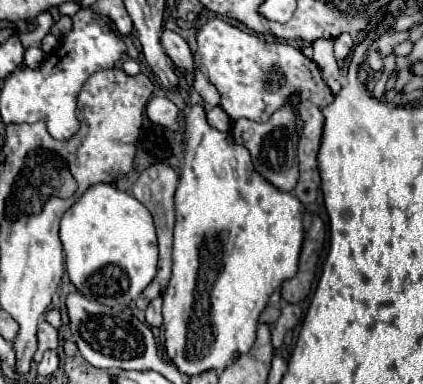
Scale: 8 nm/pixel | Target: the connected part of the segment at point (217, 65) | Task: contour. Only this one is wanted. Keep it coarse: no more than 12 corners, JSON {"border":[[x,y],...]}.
{"border":[[224,19],[198,29],[198,55],[232,121],[264,123],[296,97],[294,189],[316,201],[330,87],[286,41]]}

